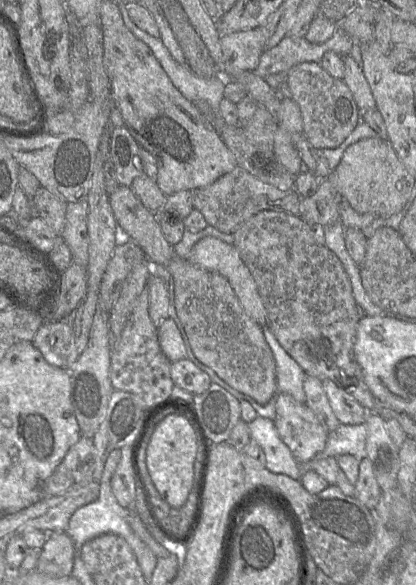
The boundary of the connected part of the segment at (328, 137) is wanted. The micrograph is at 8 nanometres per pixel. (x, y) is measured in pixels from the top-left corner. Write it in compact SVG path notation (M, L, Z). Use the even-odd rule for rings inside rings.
M304 62L287 71L286 87L299 105L303 119L303 136L316 149L339 146L360 121L359 108L343 79L330 75L320 63Z

